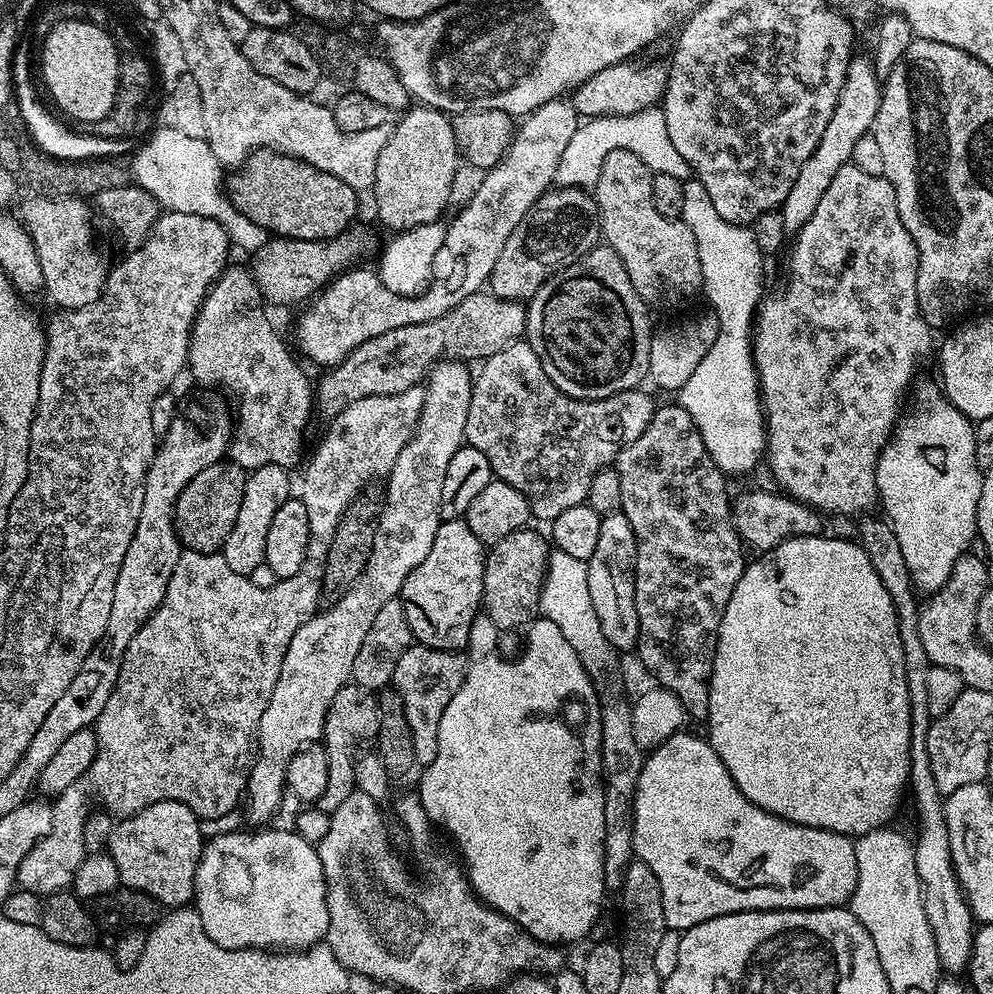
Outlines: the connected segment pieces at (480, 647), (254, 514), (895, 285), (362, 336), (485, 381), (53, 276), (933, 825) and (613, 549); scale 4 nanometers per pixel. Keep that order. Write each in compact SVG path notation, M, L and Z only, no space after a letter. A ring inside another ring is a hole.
M477 614L474 622L470 626L470 638L468 639L468 647L466 655L468 658L468 673L462 682L462 686L458 690L458 694L454 694L454 698L450 702L450 706L446 706L446 710L442 714L442 722L438 726L438 754L434 758L434 762L430 762L423 769L424 772L420 776L420 789L418 795L420 797L420 805L426 810L429 821L433 825L441 824L446 831L452 835L454 843L460 847L458 851L459 859L462 861L463 867L468 873L468 881L472 884L472 890L488 905L489 908L497 908L503 916L509 916L520 928L533 936L534 939L542 941L544 944L560 946L564 944L572 944L575 940L580 940L592 927L596 924L596 919L600 916L600 907L604 904L604 856L606 857L606 845L608 843L608 835L606 834L606 810L604 809L604 767L602 766L602 754L600 747L602 746L602 722L600 721L600 693L596 690L596 685L591 676L582 666L582 662L578 658L578 654L574 650L574 646L570 646L570 642L566 642L566 637L562 634L562 630L558 630L558 626L554 626L554 622L540 618L535 621L536 628L536 648L528 648L524 652L521 660L516 660L511 664L508 660L503 660L496 653L496 636L498 630L494 626L494 622L490 622L490 618L483 614Z
M262 466L247 473L241 509L238 510L234 528L222 549L222 554L234 574L251 576L254 570L258 570L258 566L265 563L266 533L270 530L270 522L273 521L274 514L278 514L282 502L286 502L293 495L292 480L288 476L291 476L289 469L278 466Z
M851 162L844 164L842 170L834 174L830 187L826 189L826 194L822 194L822 202L818 202L810 222L806 222L806 226L795 233L791 244L792 257L788 260L788 281L784 284L784 292L777 296L769 295L761 303L752 337L752 357L756 363L756 376L760 380L760 402L764 406L766 464L768 460L768 468L772 471L773 478L781 484L779 487L800 504L806 504L821 514L829 512L832 516L856 516L859 512L868 512L872 507L877 507L876 463L901 419L900 399L903 398L908 383L909 388L913 383L912 375L915 374L920 359L932 348L933 329L929 328L918 310L918 250L914 246L914 238L910 238L906 226L902 226L902 218L898 218L894 186L890 186L884 176L866 174Z
M564 98L551 100L529 112L519 121L507 154L495 167L485 171L482 184L476 188L473 198L457 211L460 213L447 225L445 244L434 258L432 280L428 288L418 296L399 296L380 281L373 269L371 272L364 268L368 266L353 267L331 281L311 303L312 309L301 318L296 328L296 340L301 350L314 363L321 364L321 369L327 370L335 364L341 364L354 349L362 346L362 342L378 338L378 334L386 334L386 330L398 330L398 326L414 326L445 316L454 306L481 291L494 270L494 262L498 262L498 254L502 254L502 246L506 246L506 238L514 234L514 226L518 226L518 222L522 222L522 218L526 218L528 211L536 205L538 198L553 187L558 161L566 151L570 138L574 138L577 127L575 107Z
M526 342L508 344L506 350L498 350L498 354L489 356L487 360L479 365L479 368L480 373L478 371L475 373L472 386L470 414L466 414L464 438L467 447L474 450L482 450L482 454L486 454L486 462L490 462L493 477L506 482L510 486L514 486L514 490L521 492L528 503L529 513L535 519L537 516L538 519L544 520L544 522L550 522L554 518L558 518L558 514L562 514L562 510L570 510L570 506L578 506L585 503L588 499L590 484L594 481L595 476L609 466L615 465L616 455L627 444L634 442L634 438L638 438L642 434L642 430L646 430L646 426L650 426L654 403L652 404L651 398L644 393L644 390L623 392L605 400L575 400L574 398L570 398L566 394L562 394L562 390L558 390L558 386L554 386L554 382L550 382L550 378L546 378L546 370L542 370L542 362L538 358L538 354L534 354L534 350Z
M33 195L31 199L26 201L20 210L18 209L18 216L28 229L29 236L34 242L34 249L37 250L44 279L43 291L48 292L49 298L57 304L57 309L89 308L102 294L110 271L110 263L108 264L107 258L96 249L96 236L92 233L92 214L94 215L94 212L89 201L78 198L46 198L38 195Z
M916 704L911 706L911 774L910 792L913 792L918 810L918 834L914 836L915 866L923 886L923 910L938 946L940 967L945 973L960 974L967 969L972 953L976 922L964 898L956 871L950 858L950 840L946 829L944 796L938 790L930 766L926 744L916 744Z
M612 512L601 519L598 526L598 543L596 543L594 554L590 554L586 563L590 582L590 602L594 602L598 622L602 622L602 634L606 634L606 642L610 642L613 648L621 653L631 653L636 647L636 639L640 633L636 609L636 535L623 512Z

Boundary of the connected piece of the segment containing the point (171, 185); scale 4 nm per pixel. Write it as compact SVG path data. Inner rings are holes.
M165 126L165 128L158 129L144 145L140 144L132 152L130 161L132 161L132 164L130 163L131 179L141 188L151 192L161 209L178 214L198 214L211 220L217 220L226 230L229 241L235 247L237 244L242 251L248 252L248 254L255 254L263 244L268 243L270 239L268 229L258 226L250 218L246 218L246 214L242 214L228 201L227 191L222 187L222 176L220 180L221 162L214 154L214 150L210 150L208 141L204 138L190 138L186 134L182 134L182 130Z

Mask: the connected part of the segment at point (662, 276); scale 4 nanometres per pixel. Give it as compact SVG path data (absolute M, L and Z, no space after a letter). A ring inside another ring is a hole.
M612 150L610 154L606 154L606 162L602 162L602 174L598 174L594 199L596 209L600 211L600 235L603 243L612 248L614 254L618 254L618 258L622 258L622 266L626 266L626 274L630 274L630 282L634 286L634 290L638 290L638 294L644 299L644 303L648 305L649 309L656 310L656 308L676 308L679 304L694 299L696 295L699 297L704 287L704 279L702 278L702 262L698 262L698 242L694 242L694 234L690 234L690 226L686 226L681 219L662 218L662 214L658 214L658 209L654 206L653 175L654 173L642 162L642 158L638 158L636 154L630 154L630 150Z

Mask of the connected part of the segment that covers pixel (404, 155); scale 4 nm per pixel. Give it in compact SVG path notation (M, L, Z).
M418 104L407 109L399 118L400 122L393 125L390 141L386 142L378 156L375 182L372 187L378 216L392 232L439 221L446 206L451 205L451 186L456 167L460 164L451 119L445 113L428 105Z

